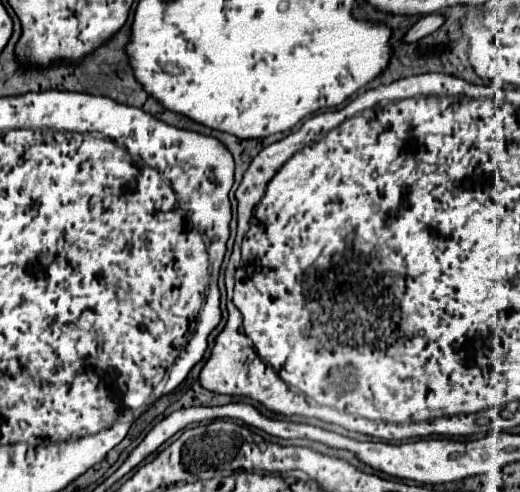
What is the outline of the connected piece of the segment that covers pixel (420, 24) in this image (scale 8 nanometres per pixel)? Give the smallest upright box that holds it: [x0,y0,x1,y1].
[402,16,444,42]

